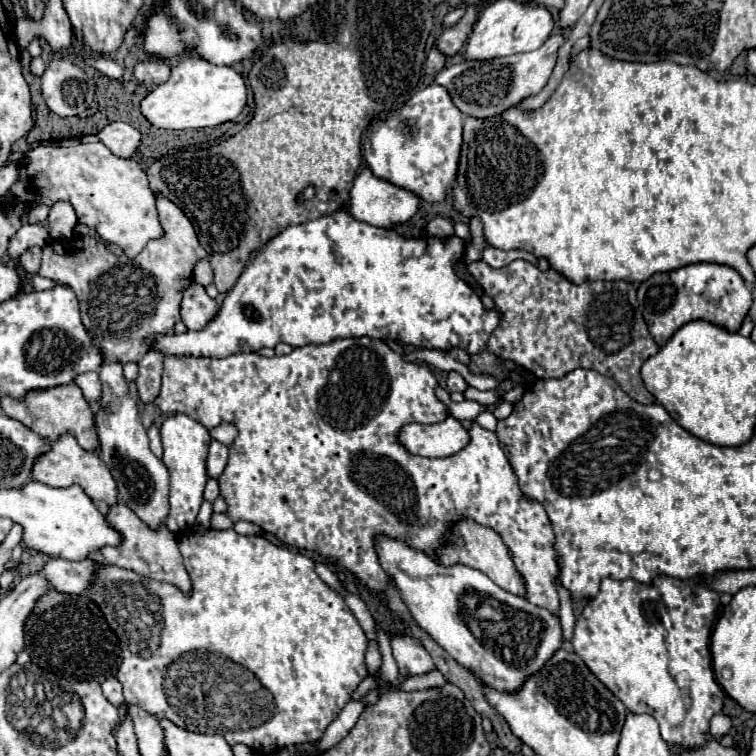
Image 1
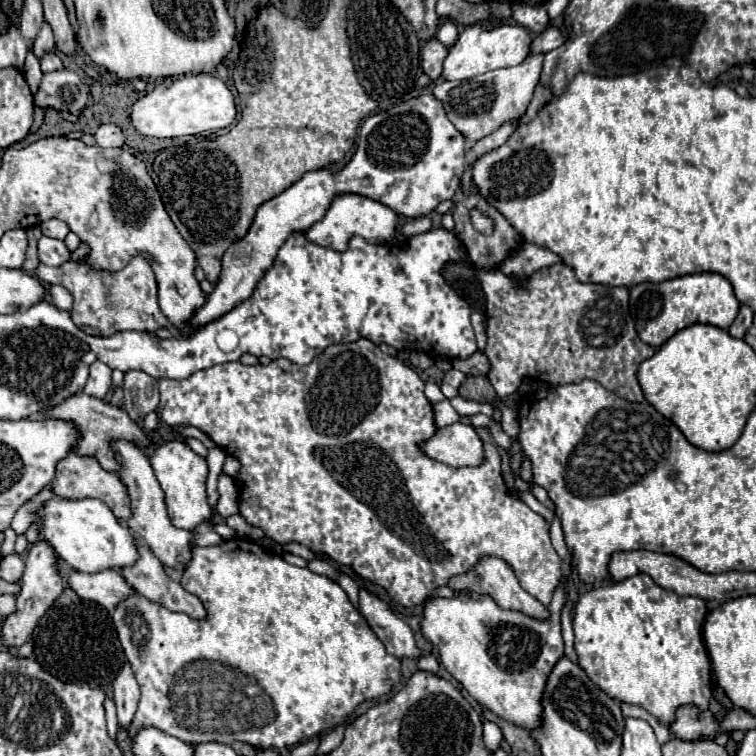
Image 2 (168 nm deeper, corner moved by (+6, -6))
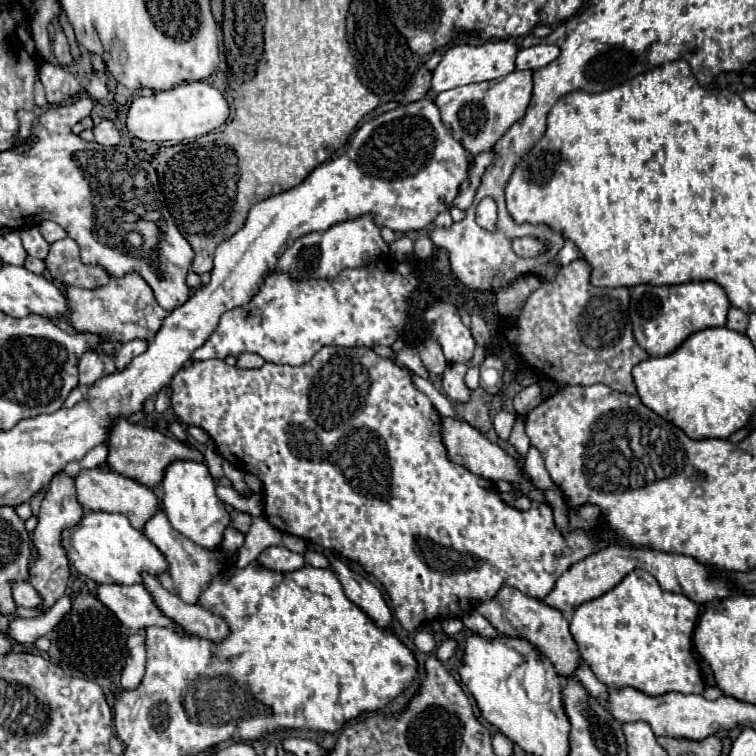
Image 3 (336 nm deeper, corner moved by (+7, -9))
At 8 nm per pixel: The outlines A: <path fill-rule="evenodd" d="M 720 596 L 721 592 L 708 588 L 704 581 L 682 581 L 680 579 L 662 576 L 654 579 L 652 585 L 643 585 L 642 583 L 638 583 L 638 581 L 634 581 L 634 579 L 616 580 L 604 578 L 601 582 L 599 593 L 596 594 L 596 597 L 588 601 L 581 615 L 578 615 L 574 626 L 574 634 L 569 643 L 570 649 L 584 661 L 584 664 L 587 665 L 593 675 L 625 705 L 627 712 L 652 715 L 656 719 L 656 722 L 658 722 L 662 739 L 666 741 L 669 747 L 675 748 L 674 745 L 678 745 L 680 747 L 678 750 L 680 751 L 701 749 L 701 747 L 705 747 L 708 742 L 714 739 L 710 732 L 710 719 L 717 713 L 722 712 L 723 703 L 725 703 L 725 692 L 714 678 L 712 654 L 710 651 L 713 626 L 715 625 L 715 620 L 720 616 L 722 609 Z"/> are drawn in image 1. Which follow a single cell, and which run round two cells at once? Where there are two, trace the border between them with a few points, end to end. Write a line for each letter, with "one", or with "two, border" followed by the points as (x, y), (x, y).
A: one

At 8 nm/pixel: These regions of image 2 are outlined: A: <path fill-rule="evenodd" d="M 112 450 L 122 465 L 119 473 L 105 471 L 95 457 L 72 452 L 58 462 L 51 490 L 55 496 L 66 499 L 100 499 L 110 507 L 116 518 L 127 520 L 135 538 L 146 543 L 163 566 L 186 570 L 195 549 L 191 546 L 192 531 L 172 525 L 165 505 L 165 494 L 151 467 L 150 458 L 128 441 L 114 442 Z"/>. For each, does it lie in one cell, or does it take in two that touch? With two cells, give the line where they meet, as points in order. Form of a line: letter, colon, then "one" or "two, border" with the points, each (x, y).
A: two, border (118, 473), (117, 475), (124, 483), (126, 494), (130, 501), (131, 515), (126, 519)

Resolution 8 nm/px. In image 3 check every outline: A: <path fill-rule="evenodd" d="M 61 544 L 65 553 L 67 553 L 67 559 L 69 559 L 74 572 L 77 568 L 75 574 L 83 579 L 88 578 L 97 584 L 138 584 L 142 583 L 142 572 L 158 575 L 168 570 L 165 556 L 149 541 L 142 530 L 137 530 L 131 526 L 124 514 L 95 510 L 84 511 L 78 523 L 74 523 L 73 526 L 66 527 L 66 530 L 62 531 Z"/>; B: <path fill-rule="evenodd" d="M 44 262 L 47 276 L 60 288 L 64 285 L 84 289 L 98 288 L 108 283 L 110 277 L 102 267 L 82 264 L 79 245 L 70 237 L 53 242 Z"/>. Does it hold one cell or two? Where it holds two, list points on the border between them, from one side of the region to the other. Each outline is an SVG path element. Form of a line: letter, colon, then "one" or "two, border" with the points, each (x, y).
A: one
B: one

